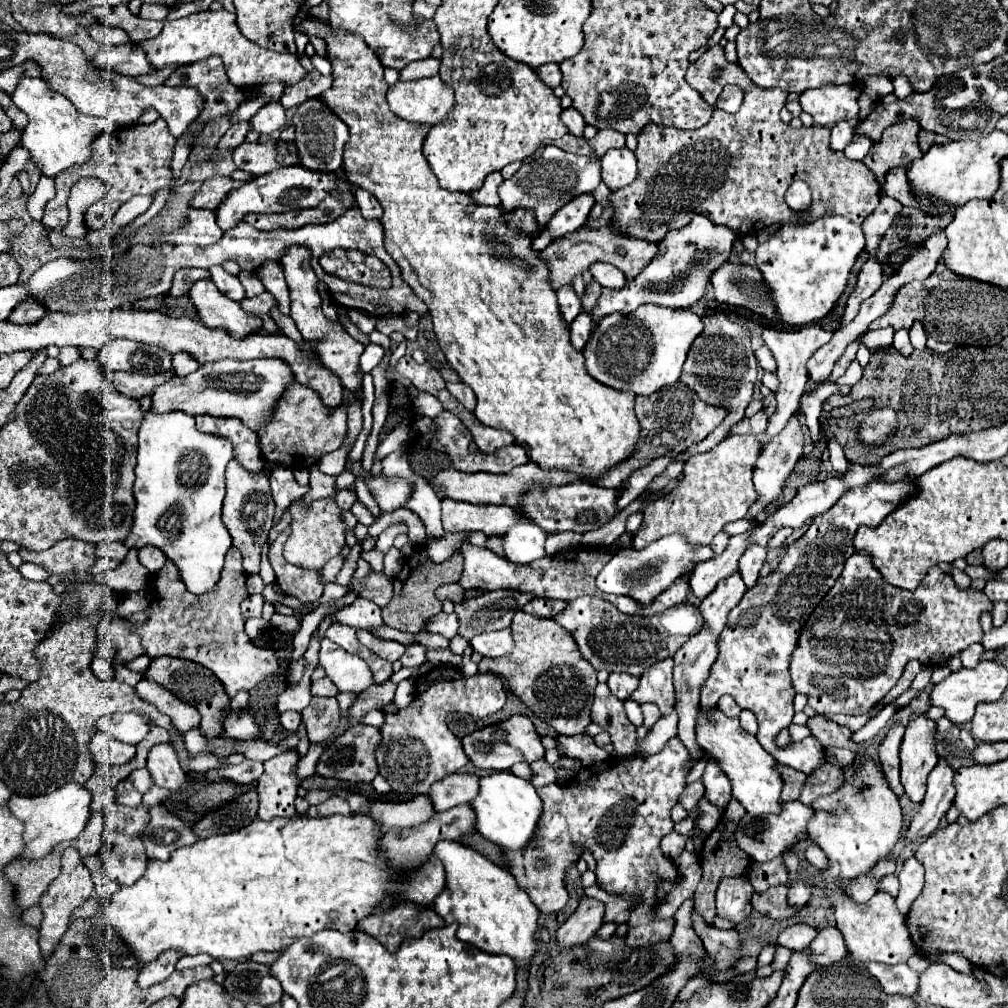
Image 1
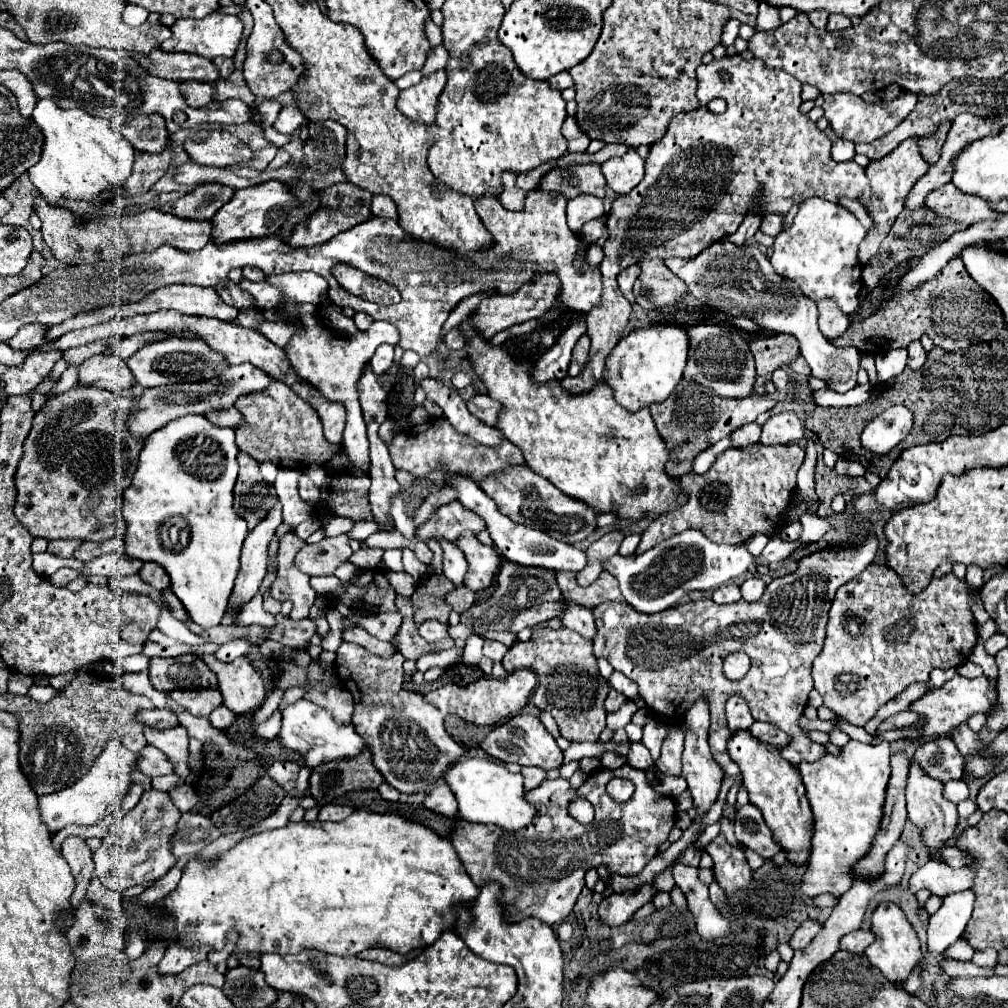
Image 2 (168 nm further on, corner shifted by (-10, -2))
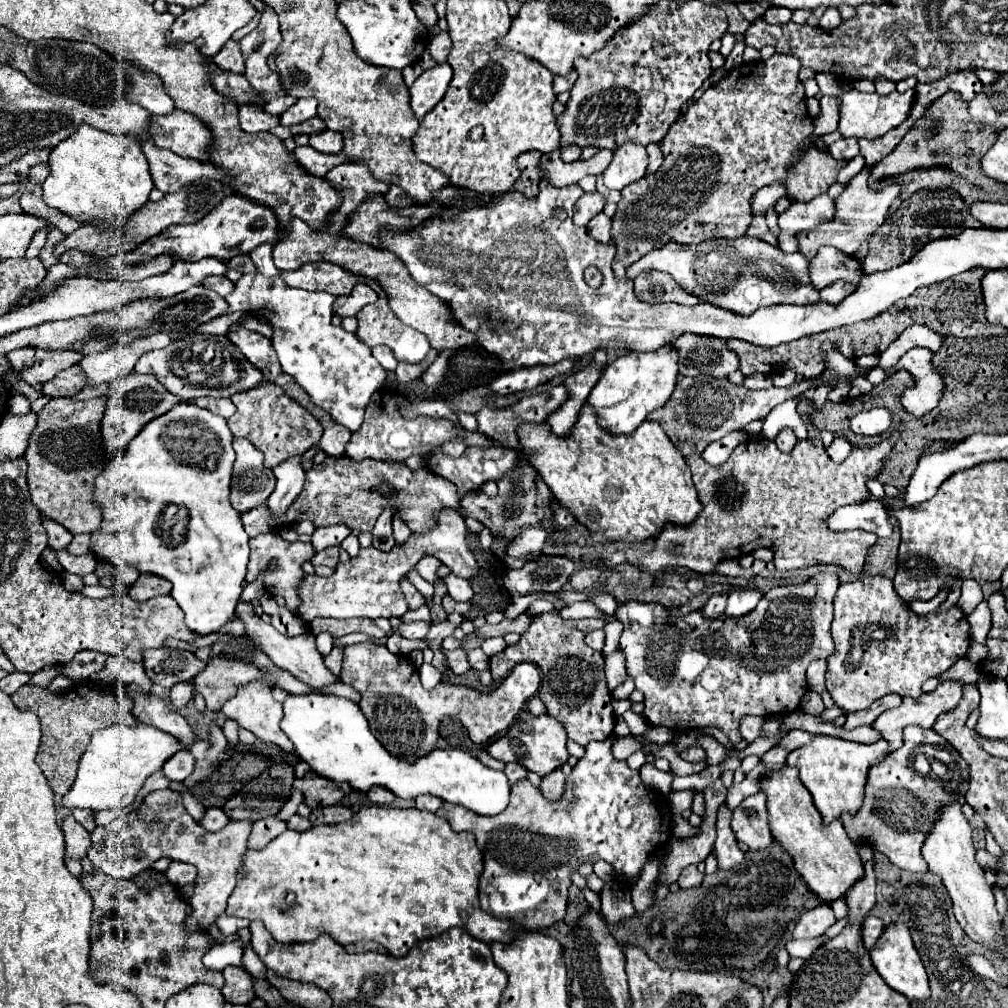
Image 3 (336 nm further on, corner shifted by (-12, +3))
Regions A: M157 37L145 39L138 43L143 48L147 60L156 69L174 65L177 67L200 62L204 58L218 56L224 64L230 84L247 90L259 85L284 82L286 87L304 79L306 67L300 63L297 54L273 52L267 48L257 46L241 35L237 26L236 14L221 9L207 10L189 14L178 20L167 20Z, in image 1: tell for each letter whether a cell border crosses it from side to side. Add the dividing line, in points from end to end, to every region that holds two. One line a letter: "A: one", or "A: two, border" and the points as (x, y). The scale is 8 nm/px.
A: one

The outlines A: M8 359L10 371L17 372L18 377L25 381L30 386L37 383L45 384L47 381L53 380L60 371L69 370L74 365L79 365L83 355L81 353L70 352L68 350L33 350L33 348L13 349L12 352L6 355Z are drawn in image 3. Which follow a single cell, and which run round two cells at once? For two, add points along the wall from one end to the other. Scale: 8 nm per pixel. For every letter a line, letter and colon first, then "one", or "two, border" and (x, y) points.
A: two, border (36, 350), (33, 356), (33, 363), (22, 371), (17, 372)

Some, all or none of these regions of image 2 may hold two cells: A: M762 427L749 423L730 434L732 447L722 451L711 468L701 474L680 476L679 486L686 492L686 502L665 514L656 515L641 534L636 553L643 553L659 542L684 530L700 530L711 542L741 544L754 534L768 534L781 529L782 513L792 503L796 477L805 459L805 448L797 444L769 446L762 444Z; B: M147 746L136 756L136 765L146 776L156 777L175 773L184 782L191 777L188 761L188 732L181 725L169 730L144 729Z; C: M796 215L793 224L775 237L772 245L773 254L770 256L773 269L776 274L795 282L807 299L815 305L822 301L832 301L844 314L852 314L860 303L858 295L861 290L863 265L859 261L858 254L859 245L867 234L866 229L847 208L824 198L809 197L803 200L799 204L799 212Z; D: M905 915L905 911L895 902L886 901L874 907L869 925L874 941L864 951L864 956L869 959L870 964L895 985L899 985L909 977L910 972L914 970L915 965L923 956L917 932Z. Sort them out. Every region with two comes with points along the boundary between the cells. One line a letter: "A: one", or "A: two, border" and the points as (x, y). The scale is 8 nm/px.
A: two, border (759, 441), (743, 447), (732, 447)
B: two, border (147, 744), (152, 745), (164, 755), (174, 772)
C: one
D: one

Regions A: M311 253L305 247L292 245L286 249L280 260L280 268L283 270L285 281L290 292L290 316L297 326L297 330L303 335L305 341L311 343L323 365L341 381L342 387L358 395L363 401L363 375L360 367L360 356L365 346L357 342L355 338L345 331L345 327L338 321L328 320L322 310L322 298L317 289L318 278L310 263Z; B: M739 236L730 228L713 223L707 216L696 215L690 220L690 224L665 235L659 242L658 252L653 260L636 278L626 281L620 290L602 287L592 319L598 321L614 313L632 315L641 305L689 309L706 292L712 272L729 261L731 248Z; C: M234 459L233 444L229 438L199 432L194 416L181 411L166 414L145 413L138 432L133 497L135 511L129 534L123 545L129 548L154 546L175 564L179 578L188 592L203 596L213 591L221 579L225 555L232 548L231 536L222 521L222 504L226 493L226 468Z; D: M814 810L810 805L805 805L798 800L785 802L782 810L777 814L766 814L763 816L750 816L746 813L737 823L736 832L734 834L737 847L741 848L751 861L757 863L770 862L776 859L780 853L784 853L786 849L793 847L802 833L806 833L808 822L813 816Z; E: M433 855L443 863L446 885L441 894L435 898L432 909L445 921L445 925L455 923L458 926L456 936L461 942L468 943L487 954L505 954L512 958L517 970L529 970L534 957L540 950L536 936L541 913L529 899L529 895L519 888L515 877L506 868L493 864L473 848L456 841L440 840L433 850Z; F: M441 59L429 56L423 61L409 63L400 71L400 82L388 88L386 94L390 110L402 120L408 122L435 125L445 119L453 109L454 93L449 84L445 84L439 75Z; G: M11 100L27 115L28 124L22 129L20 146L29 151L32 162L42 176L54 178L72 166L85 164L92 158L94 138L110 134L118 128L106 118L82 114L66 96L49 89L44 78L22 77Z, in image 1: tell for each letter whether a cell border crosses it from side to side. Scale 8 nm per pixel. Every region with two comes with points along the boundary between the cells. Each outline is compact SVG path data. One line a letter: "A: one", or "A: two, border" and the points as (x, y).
A: one
B: one
C: one
D: one
E: one
F: two, border (437, 75), (418, 78), (400, 81)
G: one

